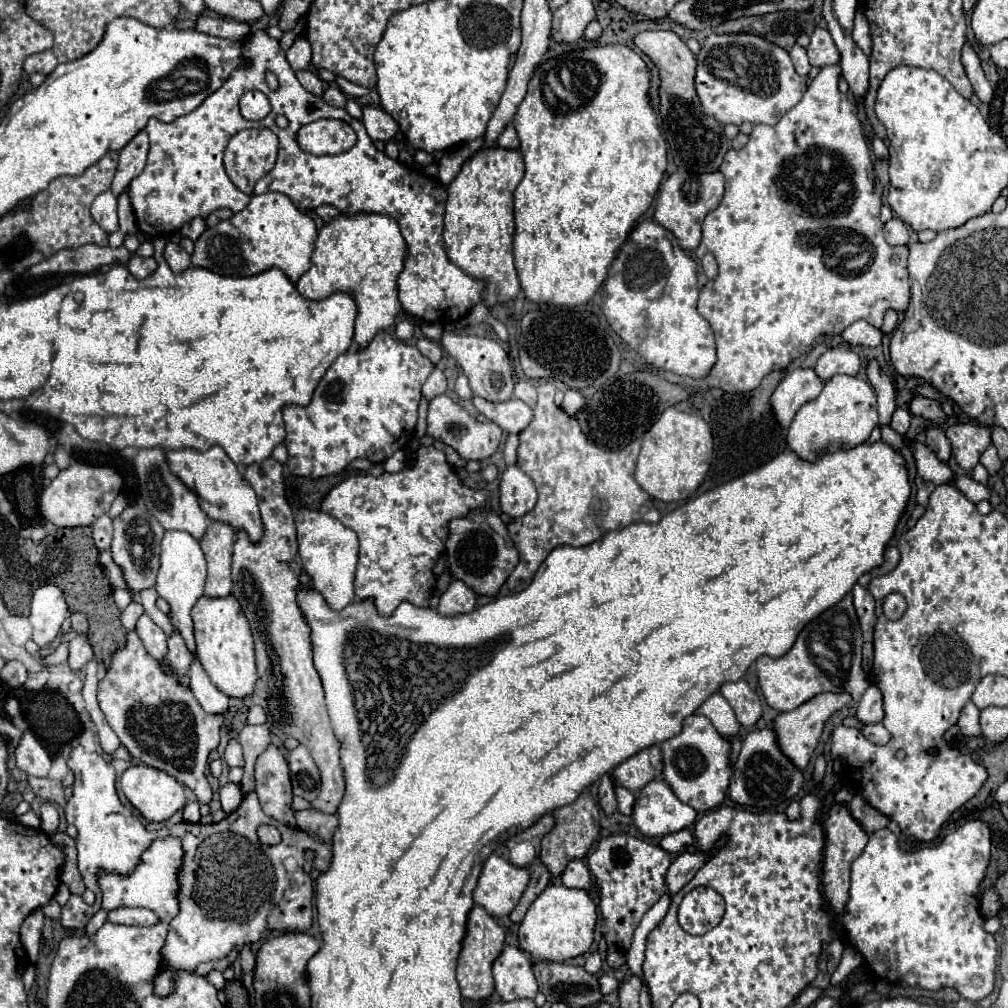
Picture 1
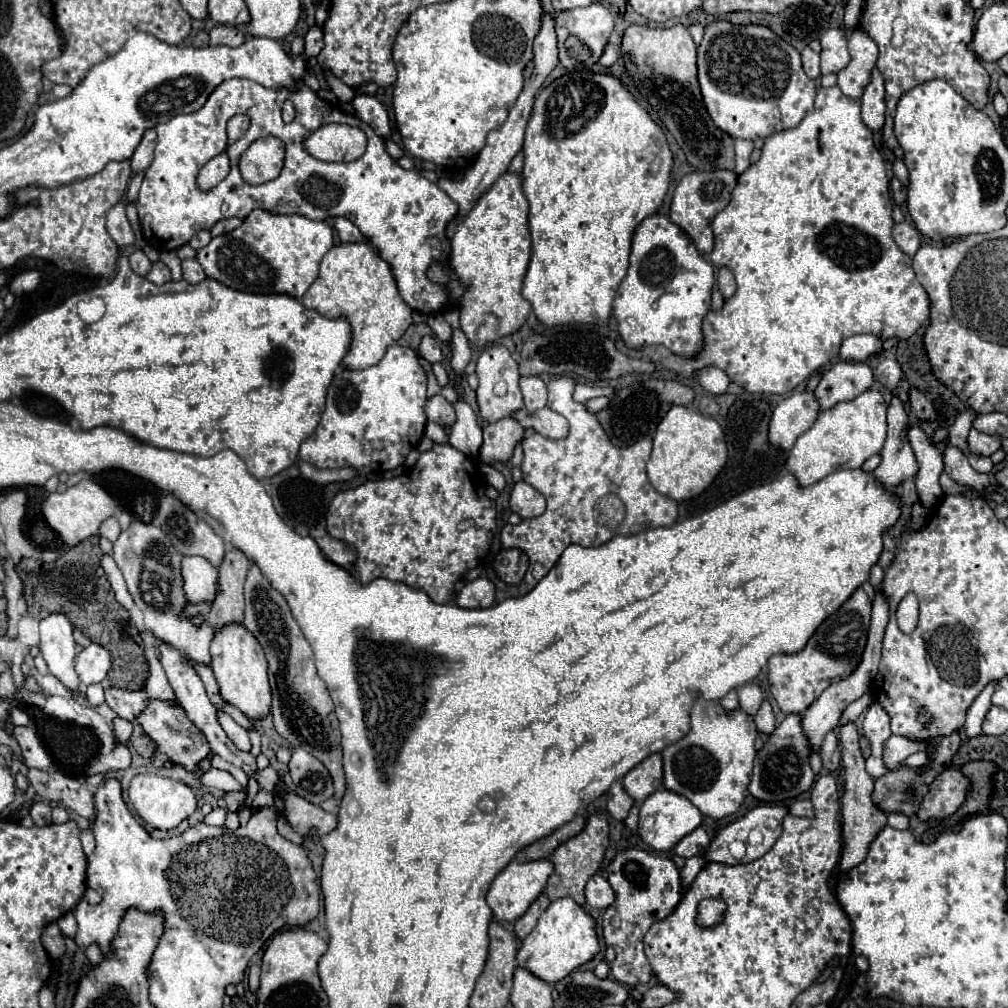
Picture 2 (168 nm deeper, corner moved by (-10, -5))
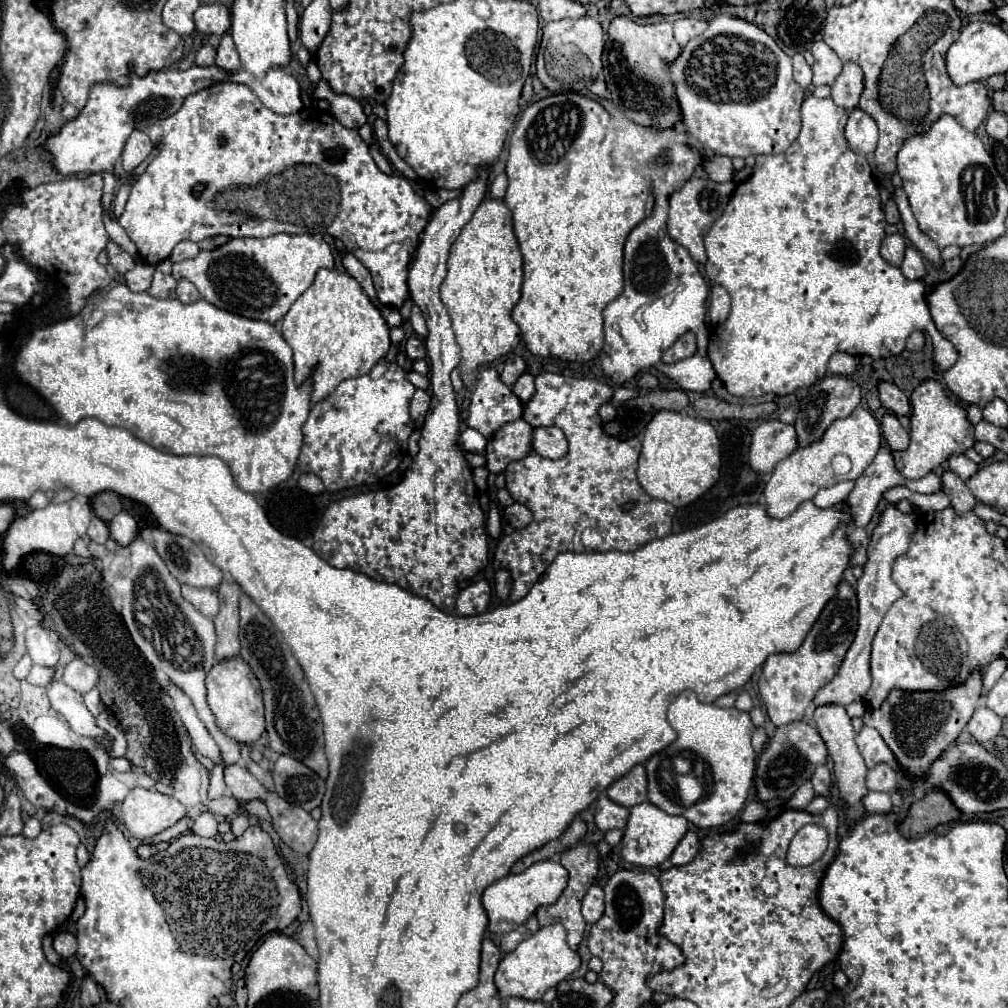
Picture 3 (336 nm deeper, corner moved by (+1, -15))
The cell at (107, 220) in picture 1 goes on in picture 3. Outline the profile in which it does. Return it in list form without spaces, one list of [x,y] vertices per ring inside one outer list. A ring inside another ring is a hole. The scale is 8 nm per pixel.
[[[114,241],[108,243],[106,251],[108,251],[110,265],[112,265],[120,275],[124,275],[126,271],[130,271],[130,269],[136,265],[136,261],[134,261],[134,259],[132,259],[132,257],[122,249],[122,247],[118,247]]]

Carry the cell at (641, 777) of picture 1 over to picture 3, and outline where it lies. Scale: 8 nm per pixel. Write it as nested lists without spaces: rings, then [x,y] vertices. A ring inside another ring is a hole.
[[[636,765],[630,773],[614,781],[608,789],[606,795],[624,807],[634,807],[638,803],[646,801],[646,771],[644,765]]]

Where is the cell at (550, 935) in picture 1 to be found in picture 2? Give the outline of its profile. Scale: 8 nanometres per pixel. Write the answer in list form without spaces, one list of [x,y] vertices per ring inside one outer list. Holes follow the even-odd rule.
[[[561,897],[551,901],[551,905],[539,917],[535,929],[523,939],[517,953],[517,965],[529,969],[533,975],[547,983],[555,983],[579,965],[591,961],[597,953],[599,939],[595,933],[595,919],[571,897]]]

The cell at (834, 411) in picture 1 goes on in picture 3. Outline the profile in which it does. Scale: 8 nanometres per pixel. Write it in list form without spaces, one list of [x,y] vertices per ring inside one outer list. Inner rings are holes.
[[[858,407],[850,417],[834,421],[824,433],[822,441],[816,441],[804,449],[796,449],[790,457],[776,465],[770,481],[764,487],[768,515],[774,519],[784,519],[792,515],[800,503],[810,501],[816,495],[818,487],[834,485],[844,479],[858,479],[864,473],[864,469],[874,461],[880,445],[880,425],[868,409]]]

